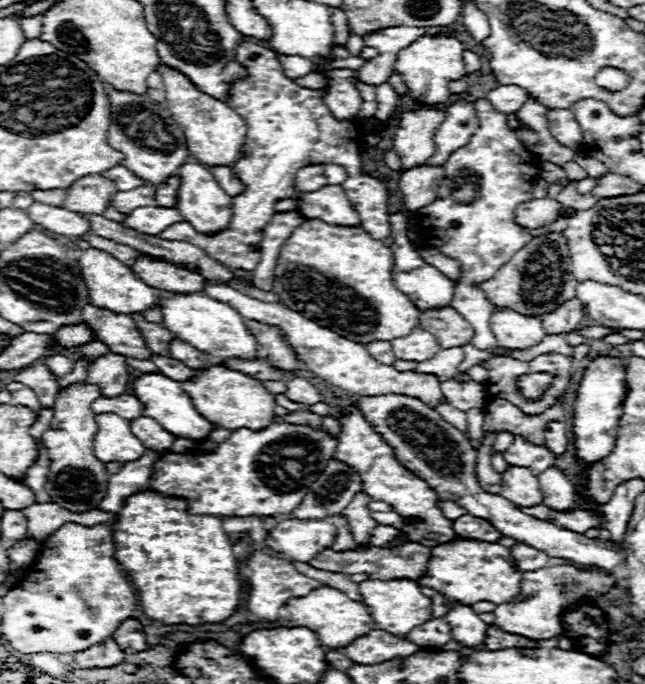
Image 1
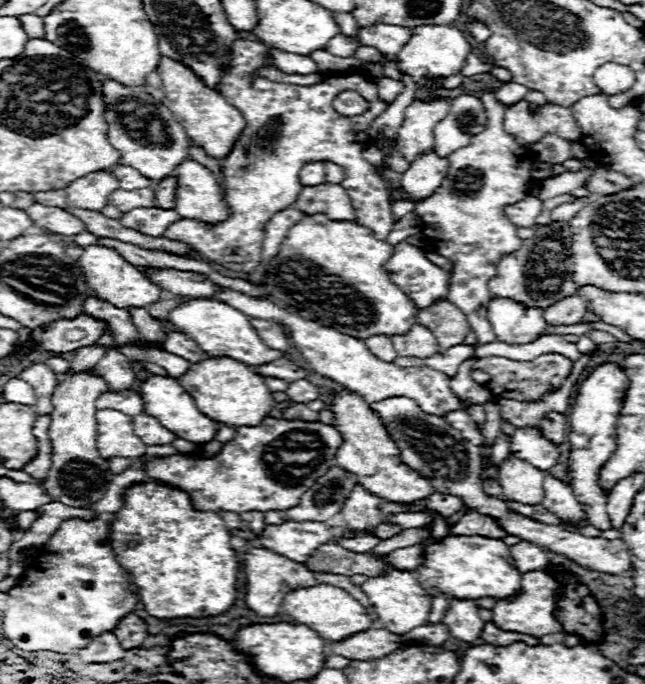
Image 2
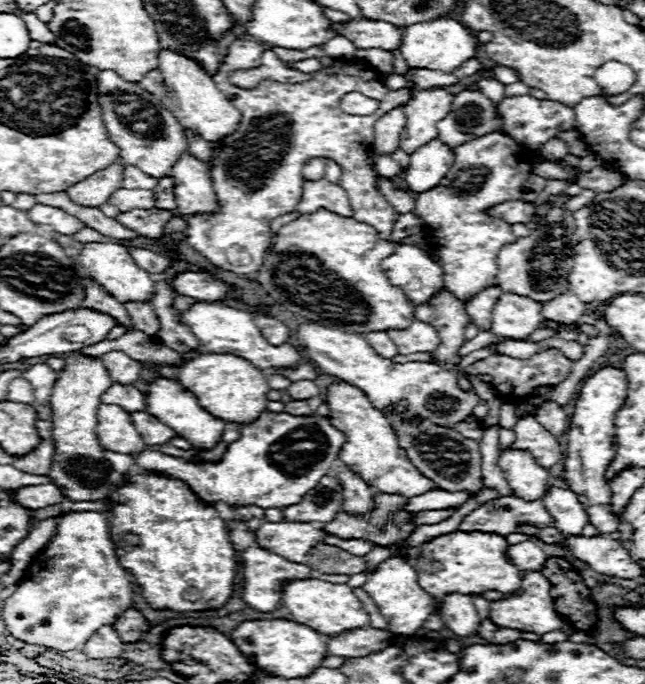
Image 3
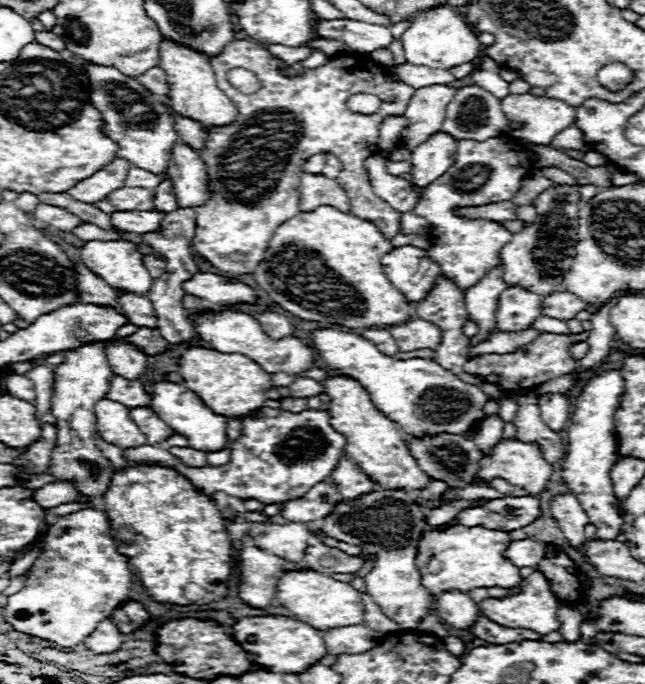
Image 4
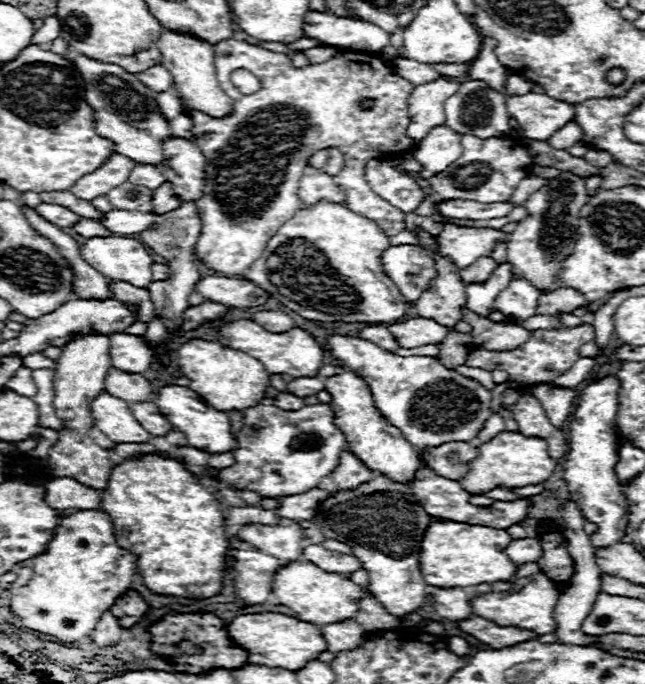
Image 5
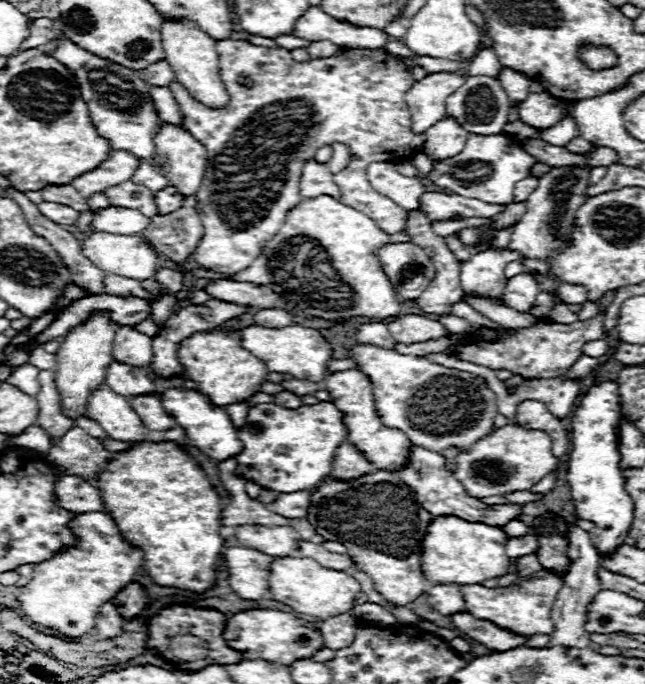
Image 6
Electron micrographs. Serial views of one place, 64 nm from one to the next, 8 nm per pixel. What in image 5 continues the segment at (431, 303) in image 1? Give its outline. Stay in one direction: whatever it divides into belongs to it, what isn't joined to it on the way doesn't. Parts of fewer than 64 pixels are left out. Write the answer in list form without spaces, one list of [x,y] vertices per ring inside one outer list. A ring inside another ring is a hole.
[[[370,160],[366,164],[366,180],[370,188],[378,192],[378,196],[390,200],[390,204],[394,204],[404,213],[413,212],[424,200],[422,186],[410,176],[394,170],[384,160]],[[392,246],[382,252],[382,268],[406,302],[414,302],[436,276],[434,260],[420,246]]]

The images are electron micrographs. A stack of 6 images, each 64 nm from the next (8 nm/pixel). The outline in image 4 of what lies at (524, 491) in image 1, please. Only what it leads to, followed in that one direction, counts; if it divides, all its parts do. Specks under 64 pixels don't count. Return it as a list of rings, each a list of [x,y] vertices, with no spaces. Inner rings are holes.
[[[502,438],[492,448],[492,452],[488,454],[488,458],[482,458],[482,460],[490,460],[490,462],[486,462],[486,466],[482,466],[482,472],[480,472],[476,484],[484,484],[484,472],[494,472],[496,478],[506,480],[512,486],[526,488],[534,496],[534,494],[538,494],[538,492],[544,490],[546,482],[552,476],[552,464],[548,464],[544,460],[544,456],[540,452],[540,446],[538,444],[532,444],[532,442],[522,442],[518,438],[508,438],[508,440]]]

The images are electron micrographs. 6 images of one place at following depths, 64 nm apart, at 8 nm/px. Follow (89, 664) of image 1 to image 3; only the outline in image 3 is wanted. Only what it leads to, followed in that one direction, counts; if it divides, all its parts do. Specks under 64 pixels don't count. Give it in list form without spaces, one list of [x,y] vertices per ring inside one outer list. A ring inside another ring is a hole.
[[[102,626],[82,648],[88,658],[114,658],[122,652],[122,640],[114,626]]]

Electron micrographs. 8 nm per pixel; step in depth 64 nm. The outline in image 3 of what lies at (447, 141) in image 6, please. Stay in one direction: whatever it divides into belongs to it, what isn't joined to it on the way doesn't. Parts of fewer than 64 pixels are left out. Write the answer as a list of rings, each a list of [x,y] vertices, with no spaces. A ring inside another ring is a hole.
[[[430,140],[410,156],[410,168],[404,172],[404,182],[412,192],[426,192],[442,180],[448,168],[454,164],[454,150],[440,142]]]

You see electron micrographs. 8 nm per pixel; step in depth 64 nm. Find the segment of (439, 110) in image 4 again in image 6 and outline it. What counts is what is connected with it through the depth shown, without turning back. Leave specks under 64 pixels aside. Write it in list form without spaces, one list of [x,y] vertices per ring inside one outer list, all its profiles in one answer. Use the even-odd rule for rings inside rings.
[[[434,72],[412,84],[406,92],[406,104],[410,104],[414,132],[426,132],[438,120],[446,116],[446,98],[452,96],[466,76],[460,72]]]

